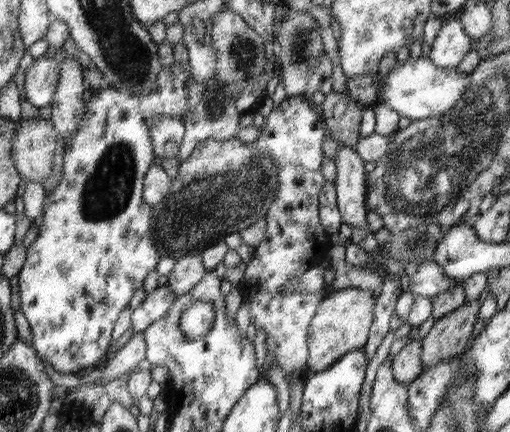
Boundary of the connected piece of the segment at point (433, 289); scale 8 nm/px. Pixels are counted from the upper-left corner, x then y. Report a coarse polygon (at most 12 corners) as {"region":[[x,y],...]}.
{"region":[[435,262],[419,264],[409,292],[433,298],[457,284]]}

